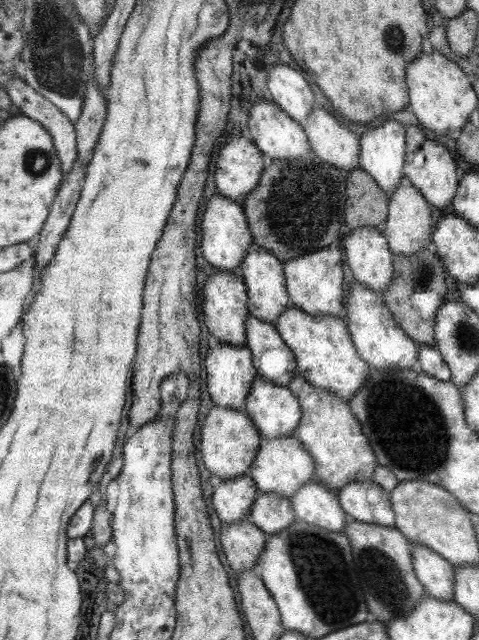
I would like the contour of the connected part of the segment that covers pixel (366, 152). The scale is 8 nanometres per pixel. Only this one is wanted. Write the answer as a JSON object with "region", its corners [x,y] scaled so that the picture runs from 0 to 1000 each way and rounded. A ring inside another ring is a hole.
{"region":[[[808,181],[795,195],[768,202],[754,214],[754,264],[812,306],[843,275],[846,197]]]}

